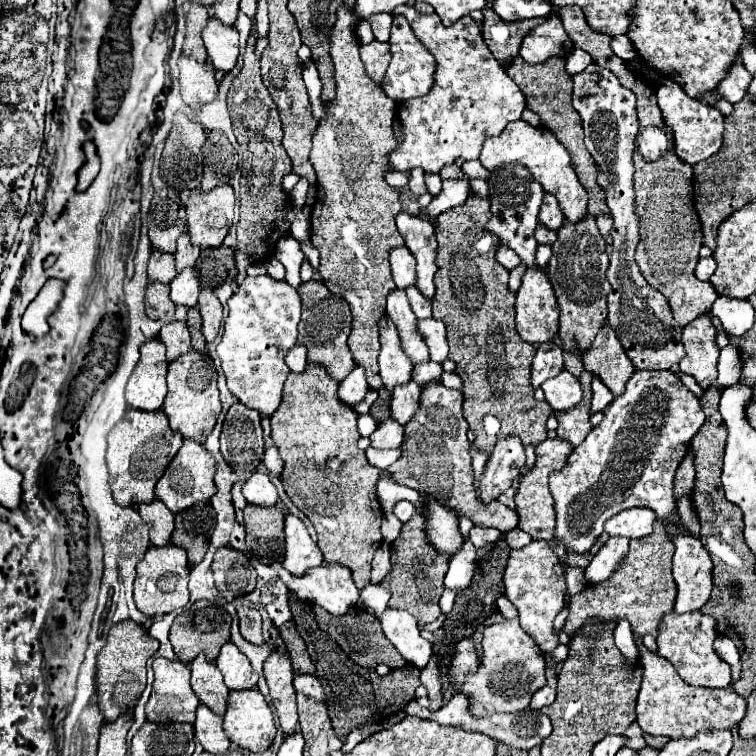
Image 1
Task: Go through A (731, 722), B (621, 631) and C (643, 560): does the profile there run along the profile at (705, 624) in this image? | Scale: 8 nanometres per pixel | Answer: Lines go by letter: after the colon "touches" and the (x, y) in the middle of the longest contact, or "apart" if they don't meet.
A: touches (683, 679)
B: apart
C: touches (661, 622)

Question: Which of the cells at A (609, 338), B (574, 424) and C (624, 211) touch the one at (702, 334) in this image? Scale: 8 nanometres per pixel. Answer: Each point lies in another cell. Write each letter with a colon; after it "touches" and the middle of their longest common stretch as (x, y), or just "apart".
A: apart
B: apart
C: touches (683, 347)

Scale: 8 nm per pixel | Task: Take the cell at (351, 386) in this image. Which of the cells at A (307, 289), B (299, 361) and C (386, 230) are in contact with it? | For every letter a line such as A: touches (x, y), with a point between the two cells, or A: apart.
A: touches (347, 374)
B: apart
C: touches (365, 374)

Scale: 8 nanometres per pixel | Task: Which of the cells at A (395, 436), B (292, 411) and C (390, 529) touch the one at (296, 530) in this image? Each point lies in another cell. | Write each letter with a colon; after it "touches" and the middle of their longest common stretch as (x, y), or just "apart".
A: apart
B: touches (320, 552)
C: apart

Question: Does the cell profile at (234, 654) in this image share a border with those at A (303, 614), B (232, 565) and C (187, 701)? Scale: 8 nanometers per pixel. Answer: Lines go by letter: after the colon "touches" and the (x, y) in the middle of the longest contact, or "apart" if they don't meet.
A: apart
B: apart
C: apart

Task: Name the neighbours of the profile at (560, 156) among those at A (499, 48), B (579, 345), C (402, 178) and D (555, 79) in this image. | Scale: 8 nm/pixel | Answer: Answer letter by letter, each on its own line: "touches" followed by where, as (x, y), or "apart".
A: apart
B: touches (577, 222)
C: apart
D: touches (571, 163)

